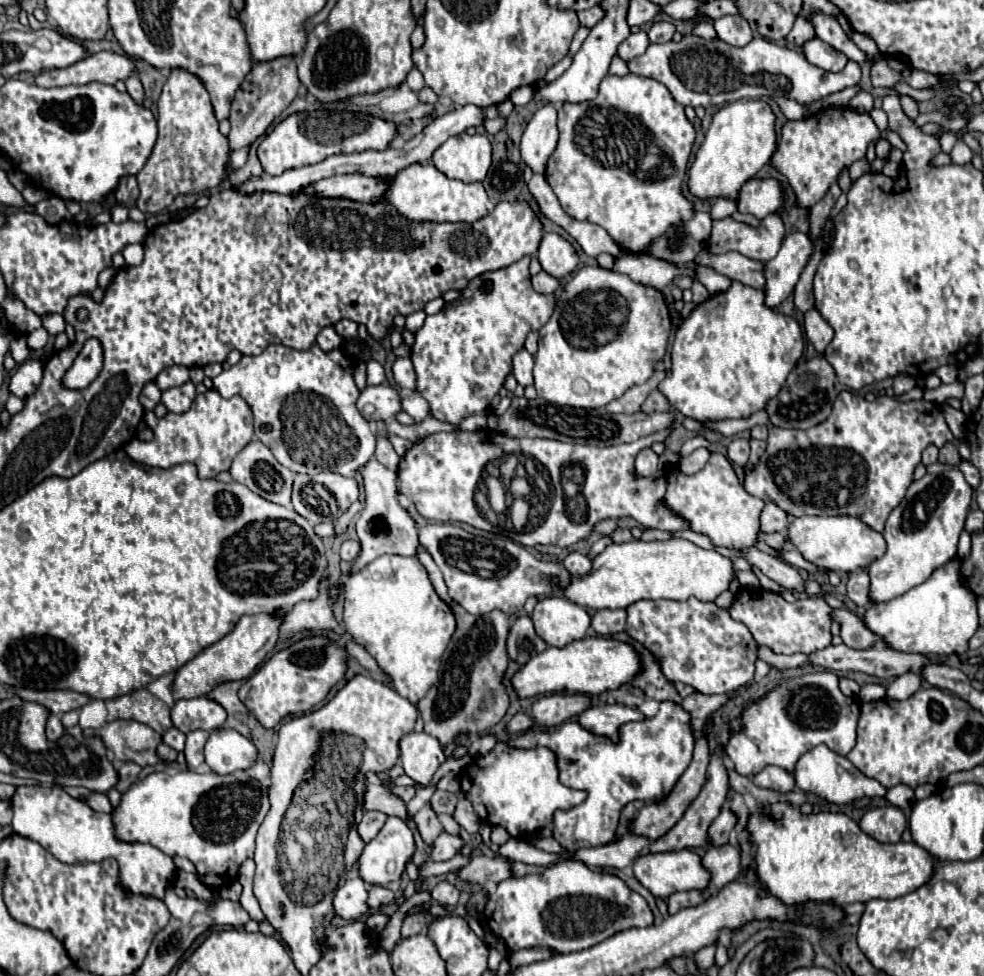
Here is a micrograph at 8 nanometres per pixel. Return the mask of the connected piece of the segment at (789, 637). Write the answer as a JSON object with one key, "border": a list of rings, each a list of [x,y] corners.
{"border":[[[739,588],[729,614],[749,628],[759,646],[767,646],[775,654],[811,654],[831,644],[831,606],[821,598],[803,598],[789,604],[779,594],[763,588]]]}

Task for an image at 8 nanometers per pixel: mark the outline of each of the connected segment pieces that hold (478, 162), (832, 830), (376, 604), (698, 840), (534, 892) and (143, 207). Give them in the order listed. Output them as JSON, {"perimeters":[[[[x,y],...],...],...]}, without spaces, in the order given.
{"perimeters":[[[[457,134],[443,142],[435,154],[433,164],[447,178],[469,182],[483,182],[491,168],[491,142],[483,134]]],[[[791,802],[757,804],[757,808],[749,814],[745,830],[749,832],[749,842],[757,846],[753,856],[753,870],[757,874],[759,884],[769,896],[779,898],[787,906],[803,906],[807,902],[833,902],[837,906],[843,906],[849,902],[869,902],[873,898],[893,900],[917,890],[933,874],[935,860],[927,850],[923,850],[915,842],[877,842],[845,814],[803,814]]],[[[389,554],[379,556],[363,570],[351,574],[345,580],[343,622],[353,640],[365,646],[365,650],[377,660],[379,668],[391,676],[393,688],[413,704],[417,704],[419,698],[423,698],[427,690],[433,686],[439,672],[441,656],[447,648],[447,642],[451,640],[451,634],[455,632],[455,616],[451,608],[435,594],[421,562],[417,558],[389,556]]],[[[715,750],[709,766],[707,766],[707,782],[703,786],[703,790],[699,792],[699,796],[695,798],[695,802],[687,808],[687,814],[683,814],[683,818],[661,838],[657,838],[655,842],[651,842],[651,852],[667,852],[667,850],[681,850],[681,848],[697,848],[697,846],[705,846],[705,834],[709,824],[719,816],[719,810],[725,802],[727,790],[729,790],[729,782],[727,782],[727,772],[725,766],[719,758],[721,750]]],[[[561,860],[557,864],[551,864],[541,874],[523,876],[523,878],[509,878],[499,882],[497,890],[489,896],[485,910],[483,910],[483,922],[487,930],[491,930],[499,940],[505,942],[505,946],[515,952],[521,948],[535,948],[535,946],[549,946],[561,954],[577,952],[591,948],[609,936],[635,928],[635,926],[651,926],[653,924],[653,912],[647,906],[645,898],[641,898],[637,892],[629,890],[625,882],[621,882],[617,876],[593,872],[583,862],[575,860]]],[[[171,70],[163,86],[161,100],[157,102],[157,112],[157,144],[143,170],[137,174],[137,208],[143,214],[161,214],[177,194],[203,192],[217,186],[225,178],[225,164],[229,158],[227,138],[217,128],[209,92],[189,70]]]]}

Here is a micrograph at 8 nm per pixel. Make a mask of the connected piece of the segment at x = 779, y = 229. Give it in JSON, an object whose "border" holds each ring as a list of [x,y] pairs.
{"border":[[[769,214],[757,228],[751,228],[733,218],[713,220],[707,250],[711,250],[711,254],[725,254],[735,250],[747,258],[769,262],[779,252],[783,232],[785,228],[779,214]]]}

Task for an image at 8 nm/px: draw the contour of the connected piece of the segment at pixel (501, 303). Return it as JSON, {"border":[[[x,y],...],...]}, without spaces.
{"border":[[[525,256],[507,268],[473,278],[461,290],[459,300],[447,304],[439,314],[427,316],[425,324],[415,334],[411,362],[417,372],[417,390],[429,402],[433,418],[459,424],[463,418],[483,412],[489,406],[491,398],[501,390],[507,374],[511,372],[511,356],[523,348],[527,332],[539,330],[553,314],[555,298],[553,294],[539,294],[533,290],[529,280],[529,262],[531,258]]]}

